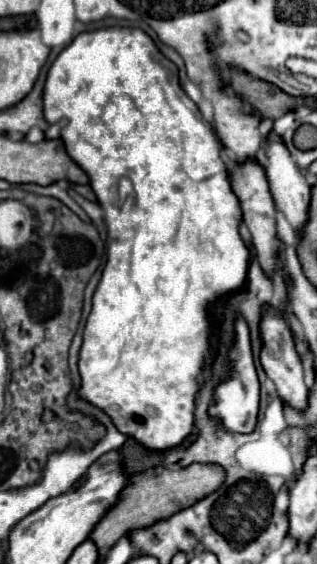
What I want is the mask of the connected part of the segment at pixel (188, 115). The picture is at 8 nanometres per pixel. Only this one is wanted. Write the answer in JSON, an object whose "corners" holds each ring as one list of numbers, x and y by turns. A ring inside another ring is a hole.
{"corners":[[100,29,92,33,80,33,52,63,46,85,44,85,44,117,46,121,60,121,66,119,66,127,62,129,62,141,66,145,68,155,88,173,90,187,98,197,98,203,104,209,104,219,108,223,108,237,112,239,108,245,108,261,102,271,102,279,94,293,94,307,88,315,86,329,84,329,84,343,80,351,80,377,82,385,78,389,78,397,82,401,88,401,90,405,102,409,116,429,120,433,126,433,128,437,134,437,140,445,144,445,150,451,170,451,176,445,180,445,192,431,192,417,194,417,194,397,198,393,198,375,202,371,204,353,206,353,206,341,210,333,208,313,206,307,222,293,238,291,246,281,246,269,250,251,246,249,238,227,242,221,242,211,238,205,236,195,232,193,228,169,224,161,220,159,220,143,210,127,210,123,200,115,196,103,182,91,178,83,178,69,172,61,168,61,154,45,154,41,142,31,142,29],[126,177,134,185,134,197,126,197,120,201,116,189,118,181]]}

